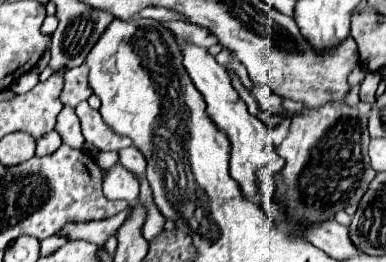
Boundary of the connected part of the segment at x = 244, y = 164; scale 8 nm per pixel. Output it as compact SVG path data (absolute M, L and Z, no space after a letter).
M179 40L179 46L185 56L183 64L207 104L207 116L213 120L213 124L221 132L227 134L227 138L231 142L233 152L231 152L230 174L238 182L245 198L253 198L259 192L259 176L257 176L259 168L267 168L271 172L281 172L285 160L275 152L275 146L269 138L269 128L257 116L251 116L247 112L247 104L239 98L237 90L233 88L225 66L219 66L215 62L215 58L209 56L207 50L203 50L199 46L185 44L183 40Z

